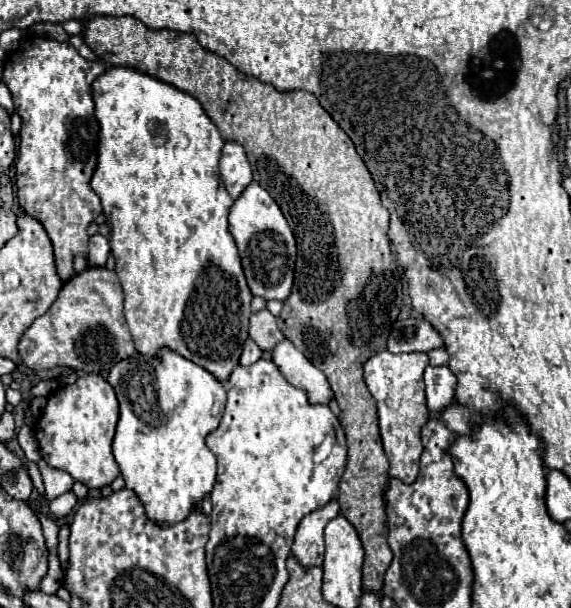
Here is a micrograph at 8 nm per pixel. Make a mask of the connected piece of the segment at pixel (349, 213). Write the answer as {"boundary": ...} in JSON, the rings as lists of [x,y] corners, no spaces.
{"boundary":[[[95,16],[85,22],[85,44],[111,66],[127,66],[149,76],[155,76],[187,94],[197,98],[207,116],[219,128],[225,142],[241,142],[249,154],[253,168],[253,180],[261,182],[275,202],[281,206],[297,240],[297,266],[295,282],[289,298],[283,302],[283,310],[277,318],[285,338],[301,350],[307,360],[327,376],[335,400],[341,408],[341,426],[347,438],[347,466],[339,482],[341,514],[357,528],[357,534],[365,548],[363,562],[363,588],[379,592],[383,586],[385,570],[391,564],[391,548],[387,544],[387,516],[383,504],[383,488],[389,480],[389,460],[383,452],[377,406],[363,380],[363,364],[387,348],[387,336],[402,308],[401,276],[383,276],[397,270],[391,254],[391,242],[387,238],[389,212],[379,200],[377,186],[357,154],[351,138],[341,126],[329,116],[319,100],[307,90],[279,92],[273,84],[259,82],[253,76],[241,74],[225,58],[205,50],[193,34],[181,34],[173,30],[151,30],[133,16]]]}

